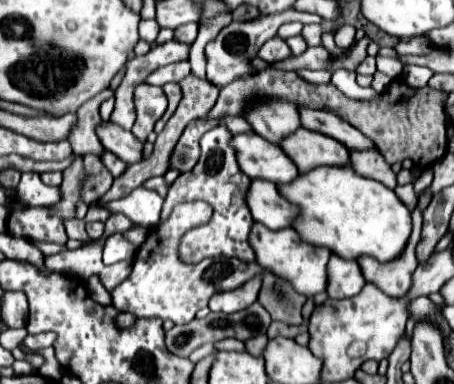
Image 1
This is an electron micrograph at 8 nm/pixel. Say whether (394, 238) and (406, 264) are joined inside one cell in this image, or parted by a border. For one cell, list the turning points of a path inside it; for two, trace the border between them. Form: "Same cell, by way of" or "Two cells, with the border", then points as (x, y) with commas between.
Two cells, with the border (373, 257), (377, 259), (377, 262), (385, 263), (392, 262), (392, 259), (397, 259), (403, 254), (413, 229), (411, 216)

